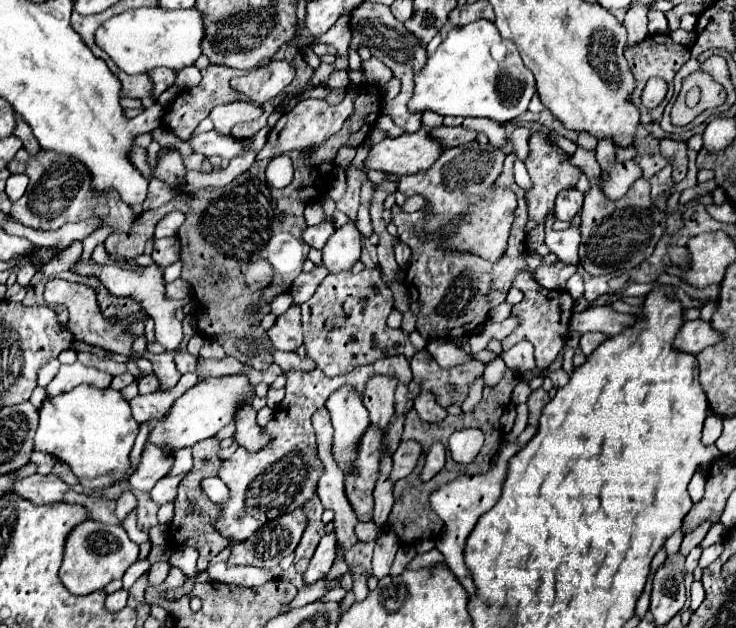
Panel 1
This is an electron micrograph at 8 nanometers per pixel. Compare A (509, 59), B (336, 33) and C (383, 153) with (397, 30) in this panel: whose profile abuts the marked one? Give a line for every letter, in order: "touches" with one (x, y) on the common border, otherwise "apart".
A: touches (412, 90)
B: touches (350, 27)
C: touches (413, 132)

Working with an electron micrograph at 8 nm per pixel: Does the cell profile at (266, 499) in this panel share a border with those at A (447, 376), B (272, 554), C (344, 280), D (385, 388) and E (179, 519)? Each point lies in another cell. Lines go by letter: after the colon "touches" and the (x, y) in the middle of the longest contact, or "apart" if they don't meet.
A: touches (410, 370)
B: touches (271, 519)
C: touches (356, 367)
D: touches (381, 374)
E: touches (215, 527)

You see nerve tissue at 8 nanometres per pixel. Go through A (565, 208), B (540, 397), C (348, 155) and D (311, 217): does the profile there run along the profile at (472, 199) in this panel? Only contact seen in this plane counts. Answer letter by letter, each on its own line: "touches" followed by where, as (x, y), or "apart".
A: apart
B: apart
C: apart
D: apart

